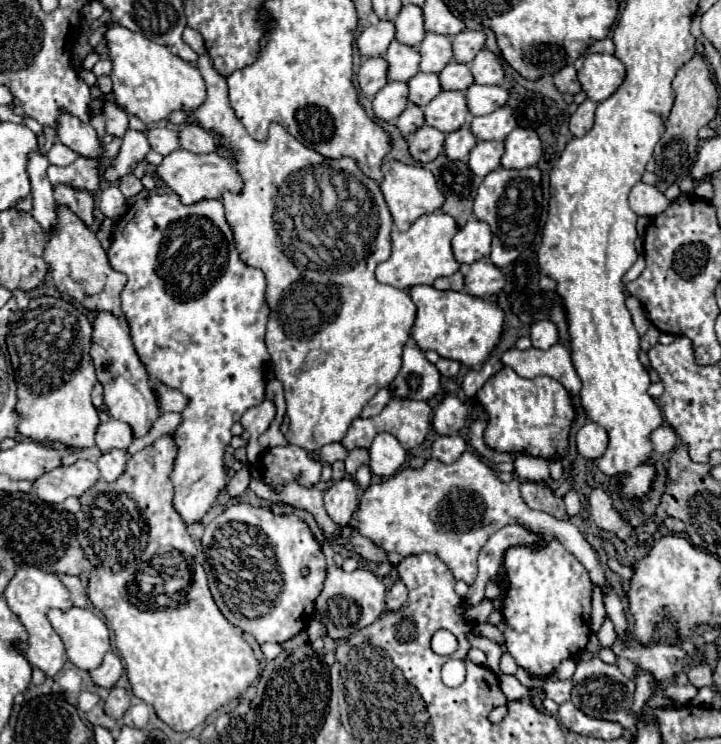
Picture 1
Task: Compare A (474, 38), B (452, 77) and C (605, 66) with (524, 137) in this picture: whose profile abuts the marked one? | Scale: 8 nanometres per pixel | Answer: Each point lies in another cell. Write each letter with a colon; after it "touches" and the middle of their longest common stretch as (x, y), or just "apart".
A: apart
B: apart
C: apart

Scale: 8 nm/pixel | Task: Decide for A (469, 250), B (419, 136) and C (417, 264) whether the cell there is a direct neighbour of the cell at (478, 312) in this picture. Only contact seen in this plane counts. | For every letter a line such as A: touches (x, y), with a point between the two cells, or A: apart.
A: apart
B: apart
C: touches (420, 284)

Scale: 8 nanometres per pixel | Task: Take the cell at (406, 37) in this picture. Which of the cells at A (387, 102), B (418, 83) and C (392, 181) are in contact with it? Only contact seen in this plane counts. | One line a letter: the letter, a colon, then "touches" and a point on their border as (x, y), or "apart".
A: apart
B: apart
C: apart

